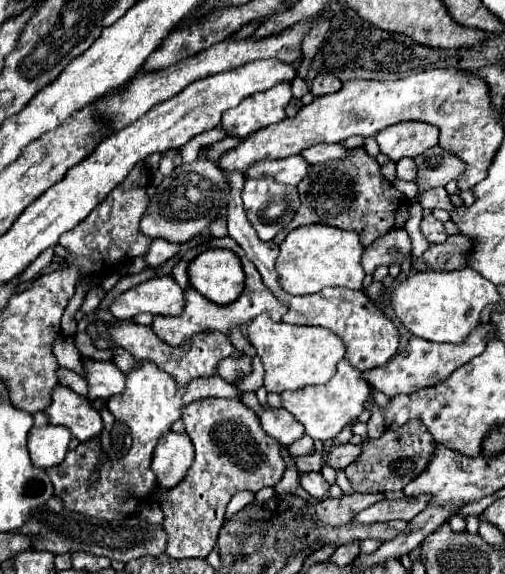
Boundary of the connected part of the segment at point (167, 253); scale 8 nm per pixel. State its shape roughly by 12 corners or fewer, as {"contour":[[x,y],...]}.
{"contour":[[153,241],[145,261],[159,267],[177,255],[181,245],[171,241]]}

